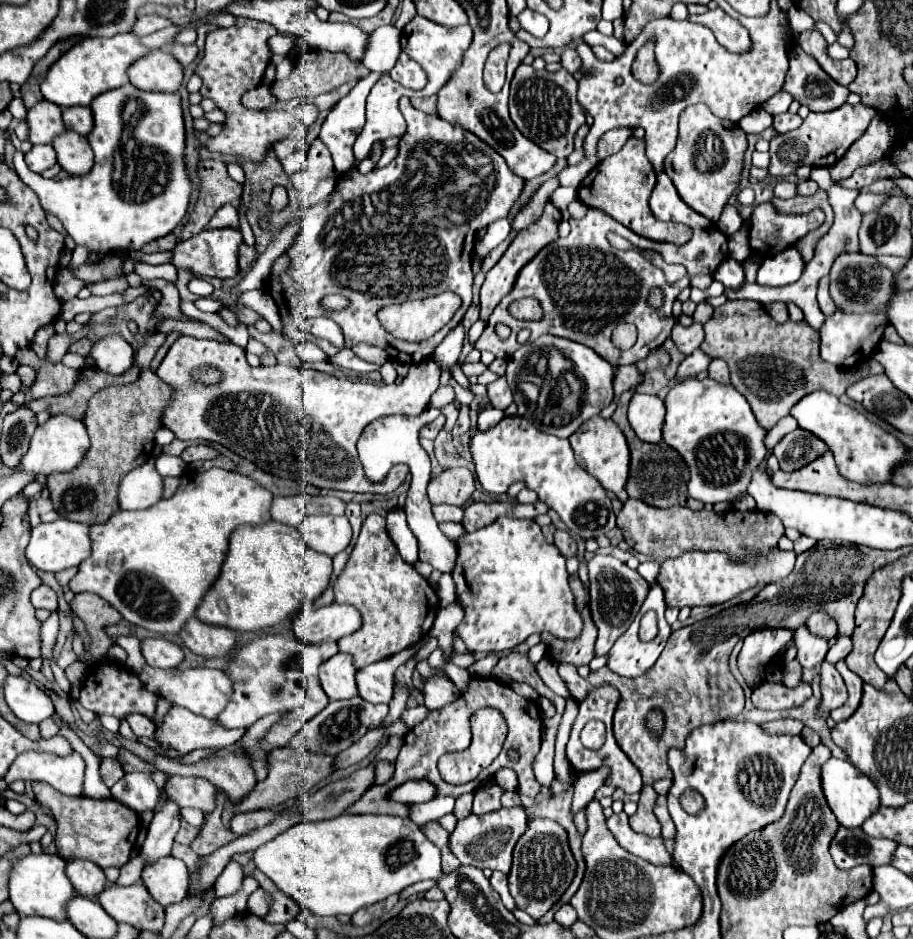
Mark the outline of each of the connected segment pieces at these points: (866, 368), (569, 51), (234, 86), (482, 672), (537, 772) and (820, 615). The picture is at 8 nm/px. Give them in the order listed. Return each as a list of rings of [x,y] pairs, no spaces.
[[[752,300],[726,302],[714,310],[714,316],[704,324],[706,338],[700,348],[712,358],[722,358],[730,366],[734,388],[748,400],[758,424],[764,430],[788,416],[790,408],[806,394],[824,388],[834,396],[842,396],[848,386],[870,376],[882,374],[884,368],[876,360],[860,364],[860,368],[840,370],[834,364],[820,360],[820,334],[806,322],[776,324],[762,304]]]
[[[568,46],[564,52],[562,52],[562,66],[568,70],[568,72],[576,72],[580,66],[582,66],[582,62],[580,62],[580,56],[578,56],[578,52],[576,52],[576,48],[572,46]]]
[[[236,18],[230,28],[216,28],[206,36],[204,58],[196,66],[194,74],[202,78],[200,94],[210,98],[218,110],[226,114],[222,132],[206,142],[210,152],[220,152],[226,156],[238,156],[250,162],[262,162],[266,152],[282,140],[304,140],[308,128],[286,110],[252,110],[242,106],[240,98],[246,90],[256,88],[262,82],[264,70],[270,64],[272,50],[268,48],[268,38],[276,34],[276,28],[266,22]]]
[[[488,654],[486,658],[482,658],[482,660],[476,660],[476,664],[468,668],[468,672],[470,672],[470,676],[488,678],[488,676],[492,674],[492,668],[494,668],[494,664],[496,664],[498,660],[500,660],[500,656],[496,656],[496,654]]]
[[[560,714],[544,720],[544,732],[542,732],[542,748],[536,754],[534,762],[532,762],[532,770],[536,780],[542,786],[550,786],[550,782],[554,780],[554,768],[552,768],[552,760],[554,760],[554,742],[556,742],[556,730],[560,724]]]
[[[814,612],[810,618],[808,618],[808,628],[812,634],[818,634],[818,636],[824,636],[824,638],[834,638],[838,634],[838,624],[832,616],[828,616],[826,612]]]

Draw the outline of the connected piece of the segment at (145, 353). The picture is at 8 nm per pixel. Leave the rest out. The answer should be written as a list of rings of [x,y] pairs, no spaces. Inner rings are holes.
[[[152,334],[136,352],[136,362],[142,374],[136,382],[126,386],[108,386],[92,396],[84,414],[84,426],[90,434],[90,450],[80,466],[72,472],[58,472],[48,476],[48,490],[54,510],[68,520],[84,524],[106,522],[112,512],[118,510],[118,484],[128,470],[144,464],[154,450],[154,432],[160,424],[160,410],[170,400],[172,388],[164,384],[154,372],[150,372],[150,360],[162,346],[164,334]]]

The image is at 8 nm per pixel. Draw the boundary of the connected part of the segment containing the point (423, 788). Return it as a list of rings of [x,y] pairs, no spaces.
[[[408,780],[402,786],[398,786],[396,790],[388,792],[388,796],[392,796],[392,800],[396,802],[430,802],[432,800],[432,784],[428,784],[428,780]]]

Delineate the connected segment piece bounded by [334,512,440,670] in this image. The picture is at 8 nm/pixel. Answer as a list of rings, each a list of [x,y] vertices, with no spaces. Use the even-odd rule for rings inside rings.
[[[376,512],[366,516],[348,562],[334,584],[334,596],[336,602],[350,604],[362,614],[362,626],[352,636],[338,640],[340,652],[352,654],[358,670],[422,640],[432,628],[440,608],[434,588],[412,564],[402,560],[386,532],[386,518]]]

